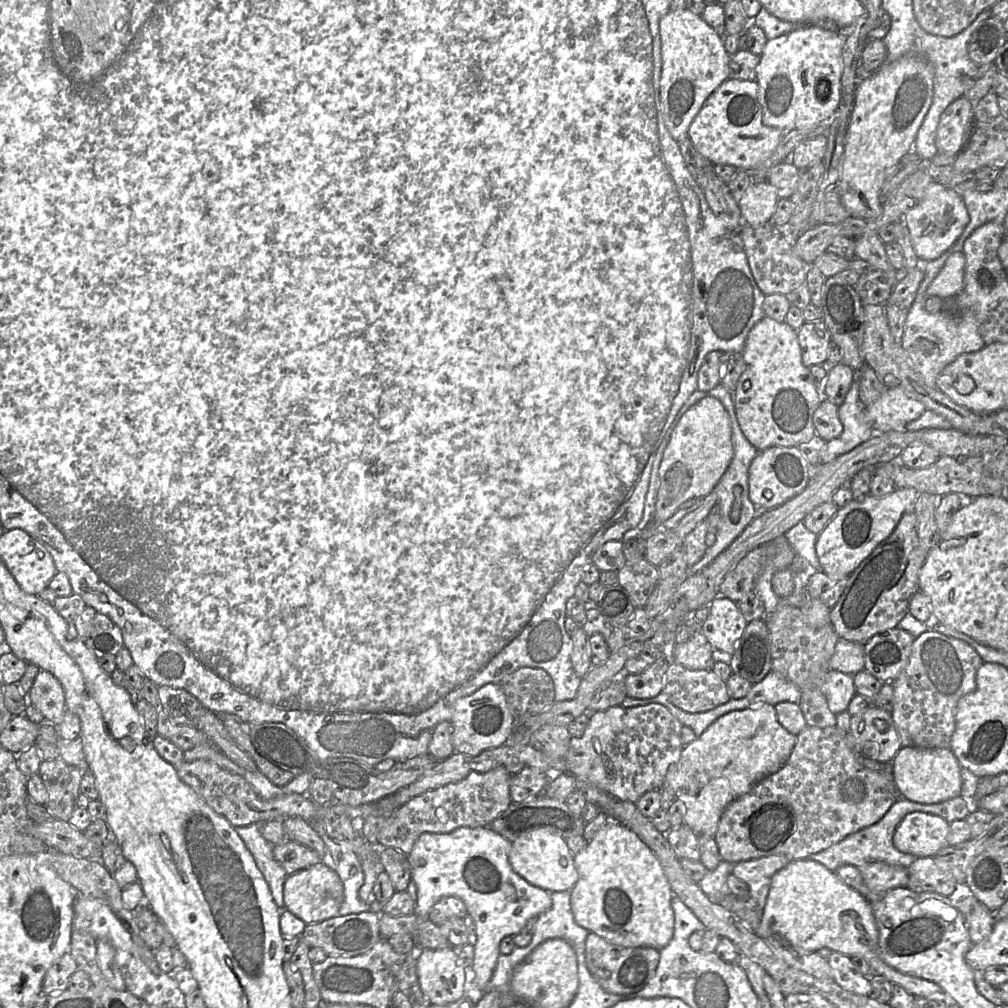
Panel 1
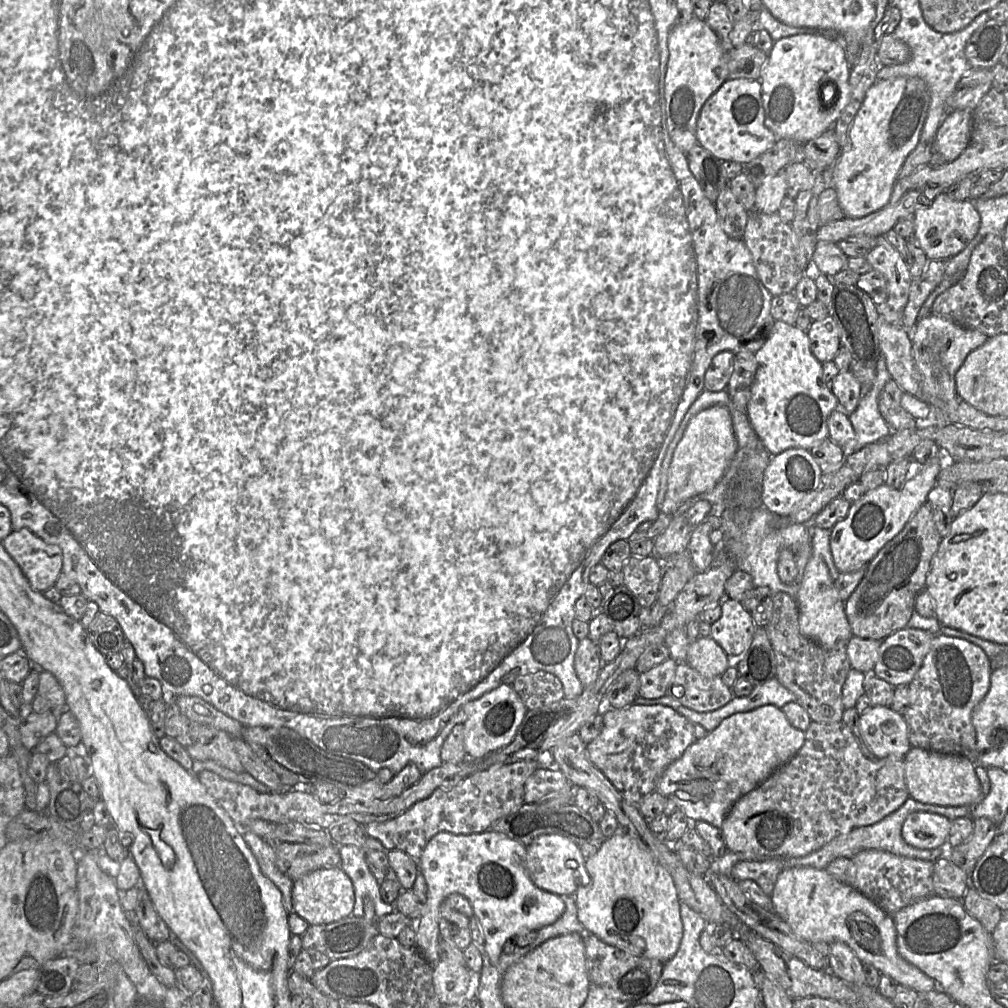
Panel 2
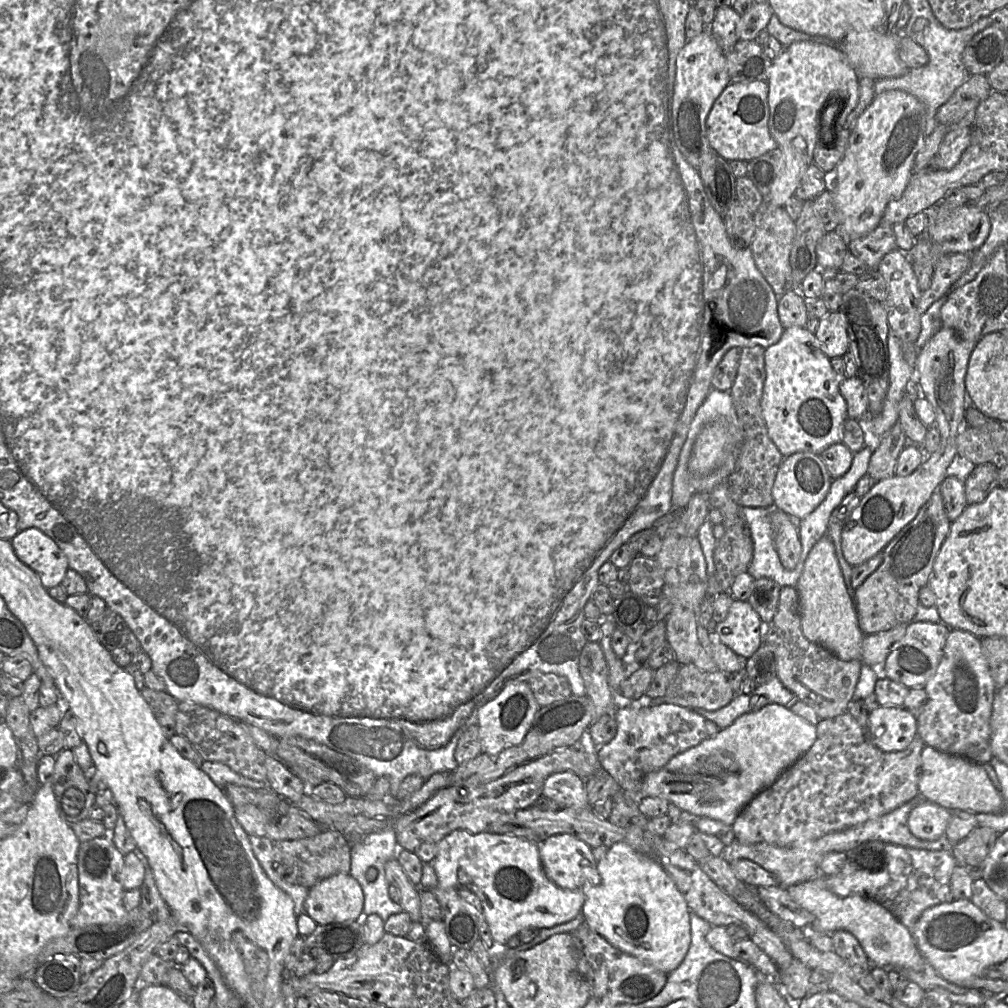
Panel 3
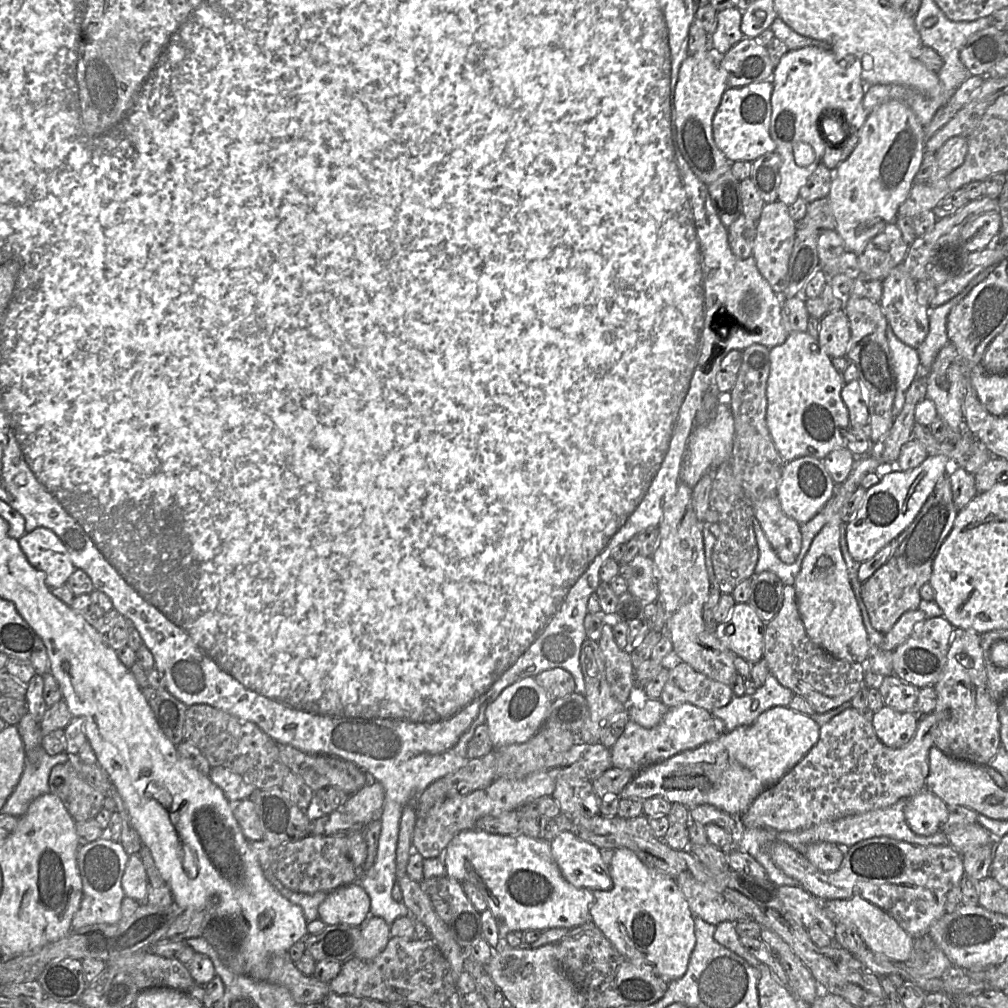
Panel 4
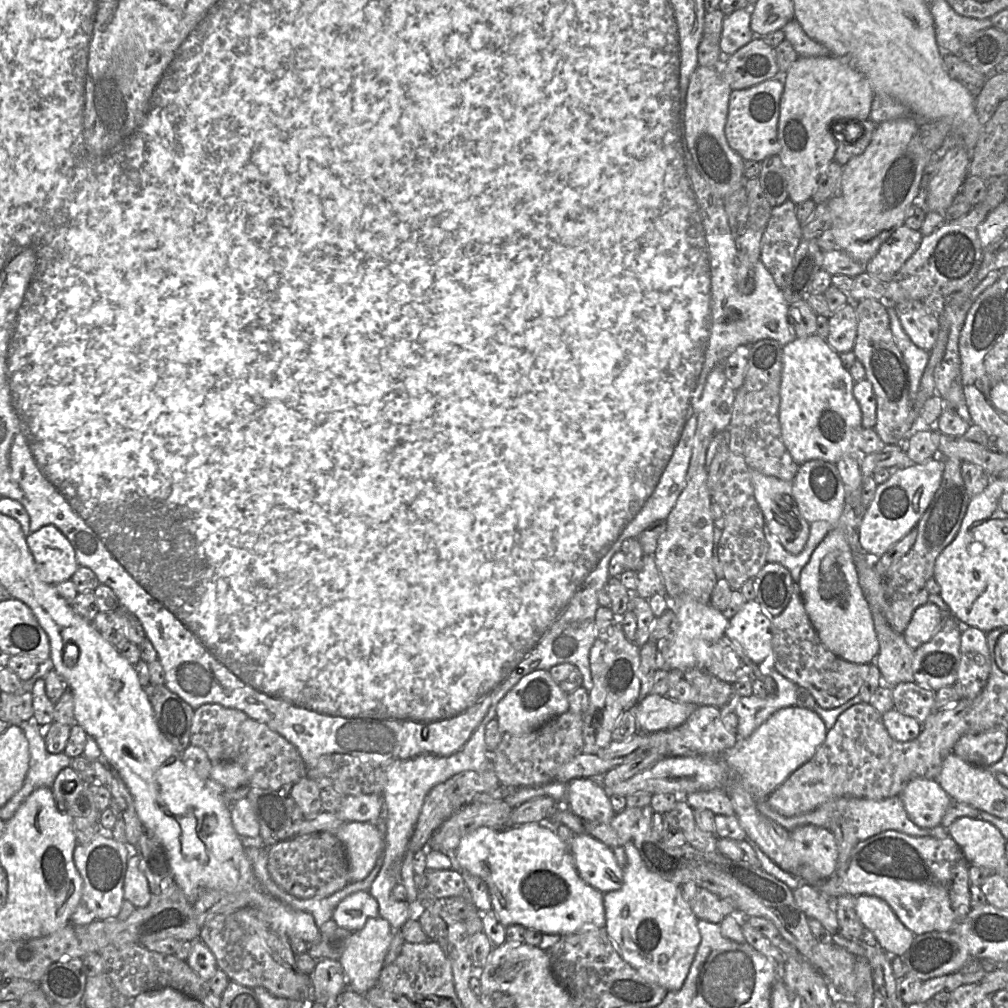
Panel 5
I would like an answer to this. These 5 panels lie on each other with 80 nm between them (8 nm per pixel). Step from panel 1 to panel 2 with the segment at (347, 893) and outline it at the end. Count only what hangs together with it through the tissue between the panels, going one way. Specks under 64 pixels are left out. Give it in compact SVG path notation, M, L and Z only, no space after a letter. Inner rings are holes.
M367 835L362 847L354 845L338 846L341 857L340 868L349 876L353 884L355 904L352 915L356 917L364 916L363 899L365 897L369 897L373 902L375 914L379 919L394 912L394 906L382 900L380 884L370 873L365 857L365 853L368 849L385 852L389 850L387 850L379 840Z

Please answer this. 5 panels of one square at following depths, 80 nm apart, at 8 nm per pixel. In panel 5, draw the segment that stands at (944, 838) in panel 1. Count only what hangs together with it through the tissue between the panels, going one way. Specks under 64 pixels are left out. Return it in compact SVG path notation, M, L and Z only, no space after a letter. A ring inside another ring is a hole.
M914 778L900 795L909 819L920 828L941 825L950 797L935 779Z

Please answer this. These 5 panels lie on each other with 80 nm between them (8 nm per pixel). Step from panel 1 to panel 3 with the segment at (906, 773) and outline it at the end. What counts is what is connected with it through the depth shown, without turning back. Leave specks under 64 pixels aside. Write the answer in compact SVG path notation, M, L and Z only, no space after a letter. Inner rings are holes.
M925 746L921 753L918 782L919 795L950 810L966 810L974 813L998 813L1004 807L1000 789L989 778L983 763L964 757L943 753Z

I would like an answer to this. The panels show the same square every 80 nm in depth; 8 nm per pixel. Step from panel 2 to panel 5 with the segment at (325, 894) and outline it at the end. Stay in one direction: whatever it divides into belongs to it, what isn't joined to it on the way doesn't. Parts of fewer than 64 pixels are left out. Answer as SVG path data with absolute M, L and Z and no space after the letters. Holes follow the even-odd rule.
M358 891L345 897L335 908L332 916L339 927L351 932L361 930L368 919L379 916L378 902L368 891Z

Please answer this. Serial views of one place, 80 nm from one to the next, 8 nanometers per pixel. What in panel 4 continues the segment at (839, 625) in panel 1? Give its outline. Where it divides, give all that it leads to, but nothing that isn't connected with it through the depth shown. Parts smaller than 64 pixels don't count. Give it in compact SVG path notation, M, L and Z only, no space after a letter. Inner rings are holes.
M946 475L937 482L914 521L888 544L892 548L889 560L861 585L860 594L875 630L886 634L904 613L919 609L920 589L929 582L934 559L951 532L958 513Z

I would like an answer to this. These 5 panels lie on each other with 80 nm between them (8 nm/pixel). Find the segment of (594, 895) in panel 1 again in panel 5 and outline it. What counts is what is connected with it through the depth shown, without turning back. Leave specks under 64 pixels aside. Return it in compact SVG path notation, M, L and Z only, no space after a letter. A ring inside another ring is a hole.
M631 843L623 847L626 855L623 885L619 890L603 894L606 918L604 928L621 957L642 977L662 986L667 991L677 991L683 986L701 941L698 919L685 900L680 885L650 871L642 861L638 850Z

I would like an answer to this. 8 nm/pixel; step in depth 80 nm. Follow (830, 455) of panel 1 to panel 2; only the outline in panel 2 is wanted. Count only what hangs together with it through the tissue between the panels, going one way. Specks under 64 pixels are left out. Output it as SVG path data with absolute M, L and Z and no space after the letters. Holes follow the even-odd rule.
M881 354L875 380L870 388L862 386L862 396L857 408L848 414L855 436L842 446L846 456L869 443L889 436L893 431L879 411L879 395L889 380L891 376L887 370L885 358Z

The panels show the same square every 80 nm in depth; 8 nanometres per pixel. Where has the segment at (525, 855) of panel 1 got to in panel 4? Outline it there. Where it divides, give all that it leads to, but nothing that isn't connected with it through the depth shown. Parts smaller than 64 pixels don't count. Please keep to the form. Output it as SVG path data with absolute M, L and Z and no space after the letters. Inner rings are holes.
M562 831L551 841L552 855L563 877L578 888L594 890L610 890L613 881L609 874L608 864L601 857L600 849L593 844L576 837L573 833Z

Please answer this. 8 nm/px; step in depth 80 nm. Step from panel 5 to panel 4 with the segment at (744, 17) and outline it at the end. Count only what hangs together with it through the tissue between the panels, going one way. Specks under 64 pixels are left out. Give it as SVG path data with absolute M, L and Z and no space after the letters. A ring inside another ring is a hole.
M738 8L718 12L717 27L711 36L711 47L716 53L726 54L744 38L741 31L742 16L743 13Z

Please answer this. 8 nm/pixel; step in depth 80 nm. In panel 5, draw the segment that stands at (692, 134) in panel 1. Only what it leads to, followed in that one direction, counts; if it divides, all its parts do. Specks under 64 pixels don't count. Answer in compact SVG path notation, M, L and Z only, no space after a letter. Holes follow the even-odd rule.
M784 74L766 80L752 87L733 90L729 97L728 115L724 133L729 146L741 158L762 162L772 155L780 155L778 139L780 101L784 90Z

